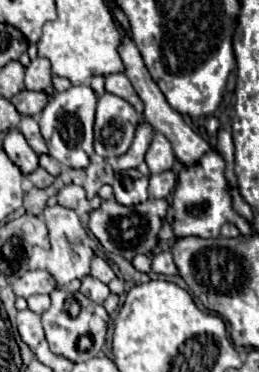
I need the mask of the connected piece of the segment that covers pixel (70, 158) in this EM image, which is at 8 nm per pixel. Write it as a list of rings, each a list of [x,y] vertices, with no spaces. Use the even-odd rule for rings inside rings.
[[[70,86],[64,92],[54,92],[40,114],[40,132],[46,140],[48,154],[56,158],[60,164],[70,168],[84,168],[88,166],[88,156],[94,152],[92,142],[92,126],[94,126],[94,112],[96,112],[96,92],[86,86]]]

